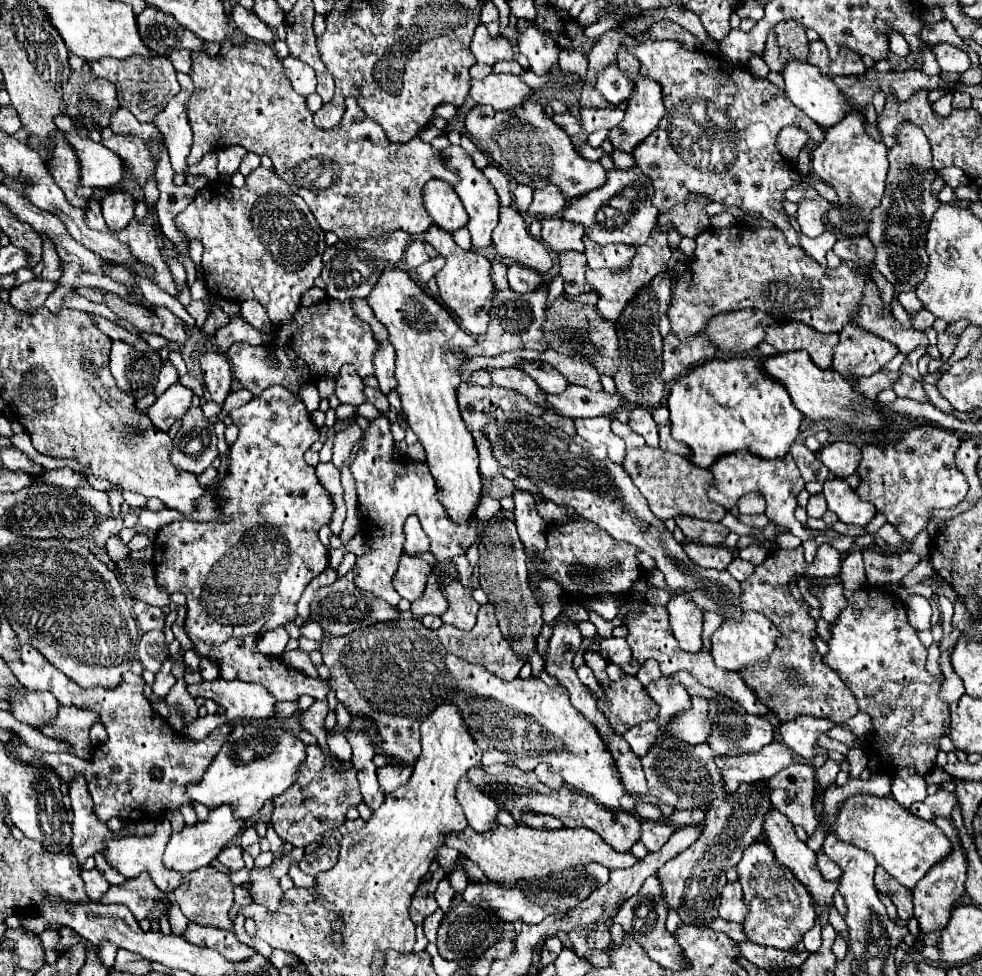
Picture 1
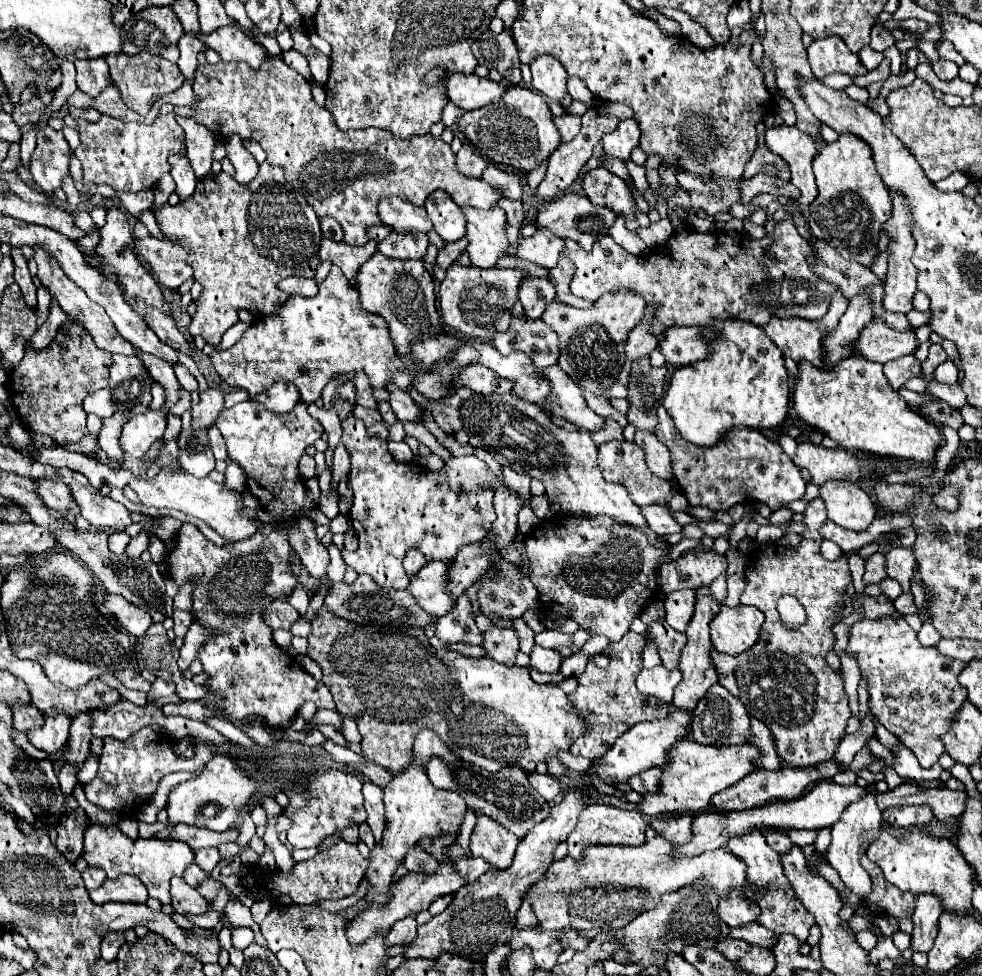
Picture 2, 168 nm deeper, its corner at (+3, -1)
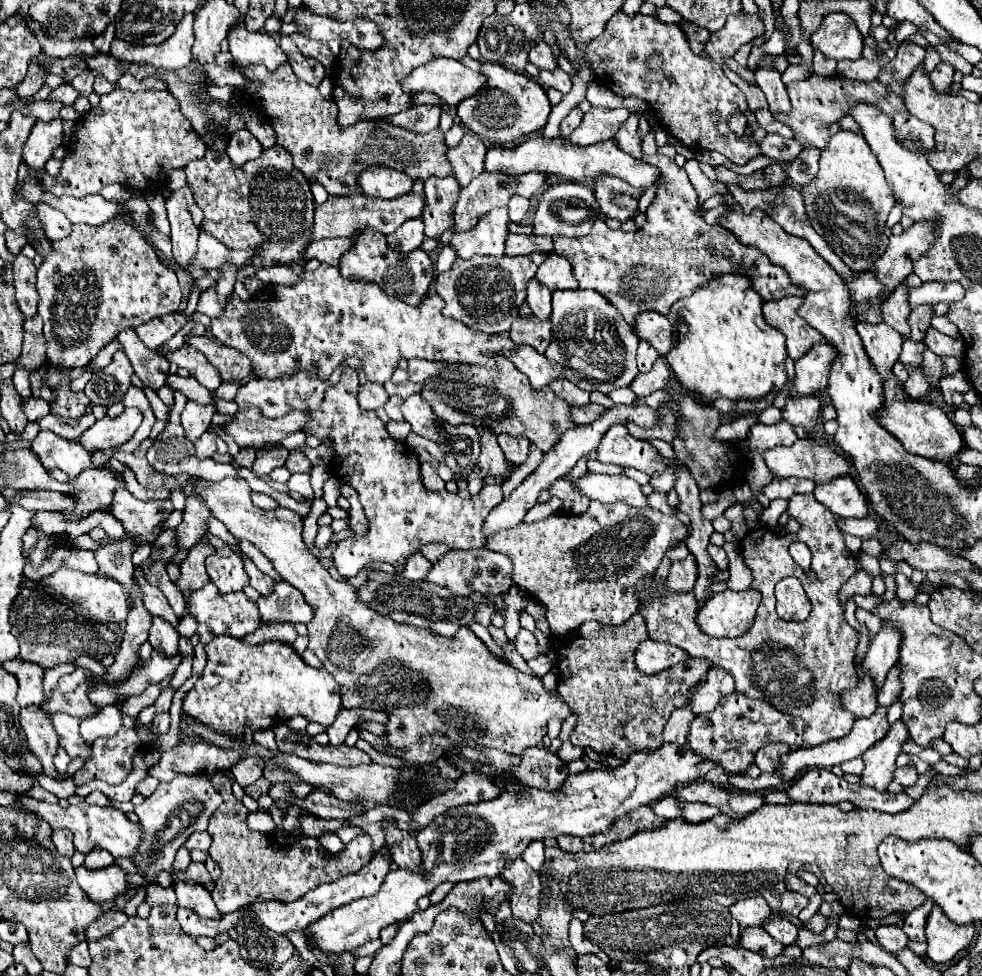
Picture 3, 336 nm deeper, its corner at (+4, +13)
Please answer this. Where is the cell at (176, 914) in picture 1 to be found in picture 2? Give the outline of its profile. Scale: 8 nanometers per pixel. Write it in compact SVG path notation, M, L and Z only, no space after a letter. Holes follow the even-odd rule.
M91 824L85 830L85 844L83 854L85 862L89 866L99 866L107 872L107 878L117 878L123 874L137 876L145 886L149 896L159 898L163 904L169 904L169 880L173 876L181 876L183 870L193 862L193 848L187 842L181 840L143 840L143 838L129 838L123 834L115 824L113 826L101 826Z

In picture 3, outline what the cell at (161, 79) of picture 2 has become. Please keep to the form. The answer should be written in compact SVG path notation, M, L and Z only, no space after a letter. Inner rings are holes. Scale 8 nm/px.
M184 14L180 24L176 26L176 32L158 46L114 38L110 54L126 64L148 66L154 70L180 70L192 62L192 44L194 44L192 20L194 14Z

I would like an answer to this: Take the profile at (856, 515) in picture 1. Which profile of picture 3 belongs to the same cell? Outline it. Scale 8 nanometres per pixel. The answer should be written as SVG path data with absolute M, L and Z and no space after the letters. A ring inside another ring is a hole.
M850 474L844 478L834 478L826 484L818 484L814 496L838 518L866 518L870 510L868 498L864 498L864 492Z

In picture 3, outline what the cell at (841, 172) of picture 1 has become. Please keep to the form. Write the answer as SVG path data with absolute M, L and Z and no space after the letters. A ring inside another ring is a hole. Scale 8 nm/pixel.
M840 130L830 138L820 154L820 170L814 182L802 188L802 196L812 228L826 238L852 272L868 270L872 262L882 256L882 250L888 246L884 234L886 218L896 200L862 134Z

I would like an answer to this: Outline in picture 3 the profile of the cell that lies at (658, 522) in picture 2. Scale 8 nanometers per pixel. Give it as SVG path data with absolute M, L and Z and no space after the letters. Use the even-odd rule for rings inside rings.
M586 474L574 484L590 500L598 502L624 502L634 508L648 506L648 496L642 494L638 482L628 476L604 476L604 474Z

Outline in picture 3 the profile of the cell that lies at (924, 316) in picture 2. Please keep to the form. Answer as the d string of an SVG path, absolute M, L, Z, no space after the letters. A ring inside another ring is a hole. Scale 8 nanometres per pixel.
M926 282L920 288L910 288L910 306L918 304L938 304L938 302L956 302L964 296L964 290L956 282Z

